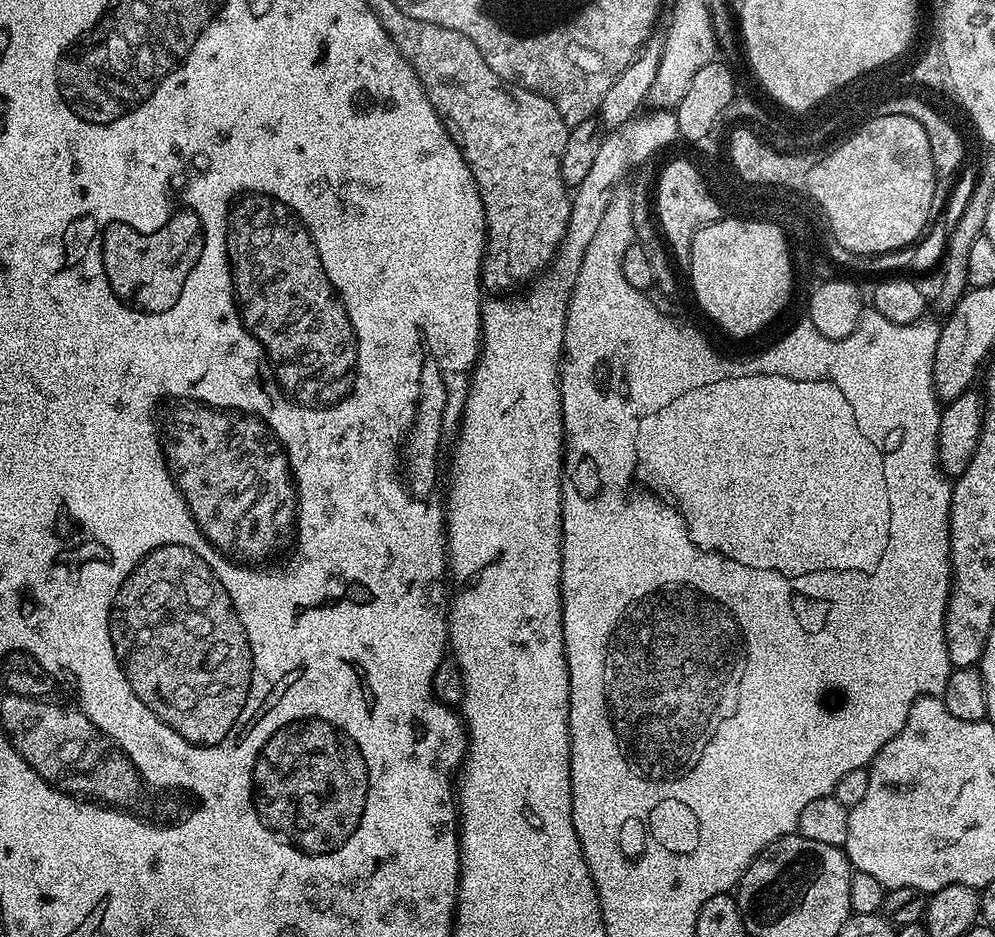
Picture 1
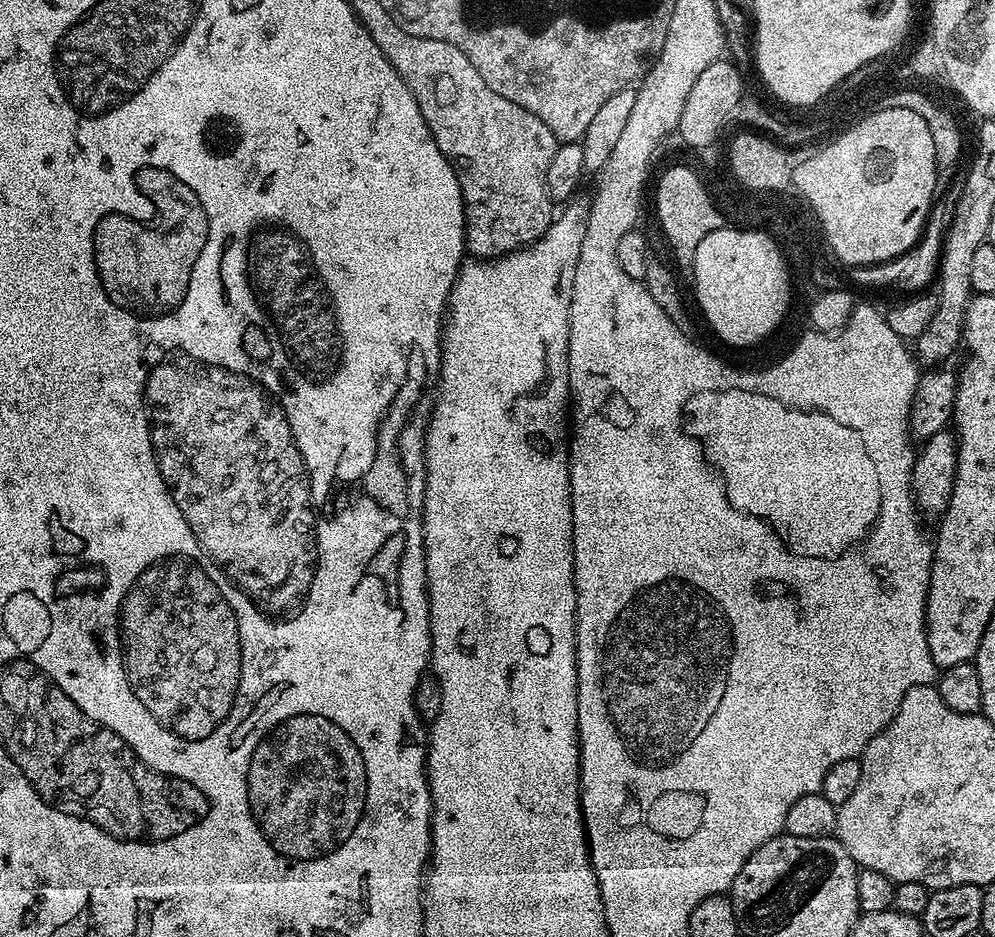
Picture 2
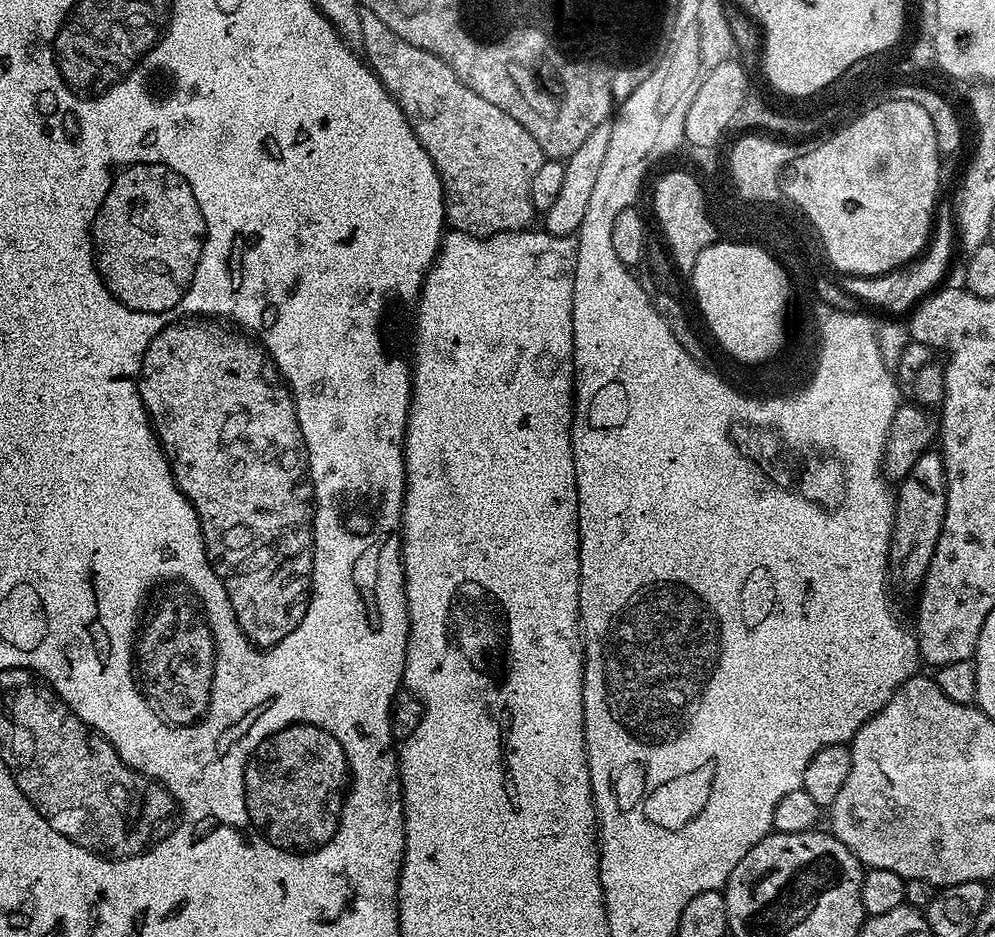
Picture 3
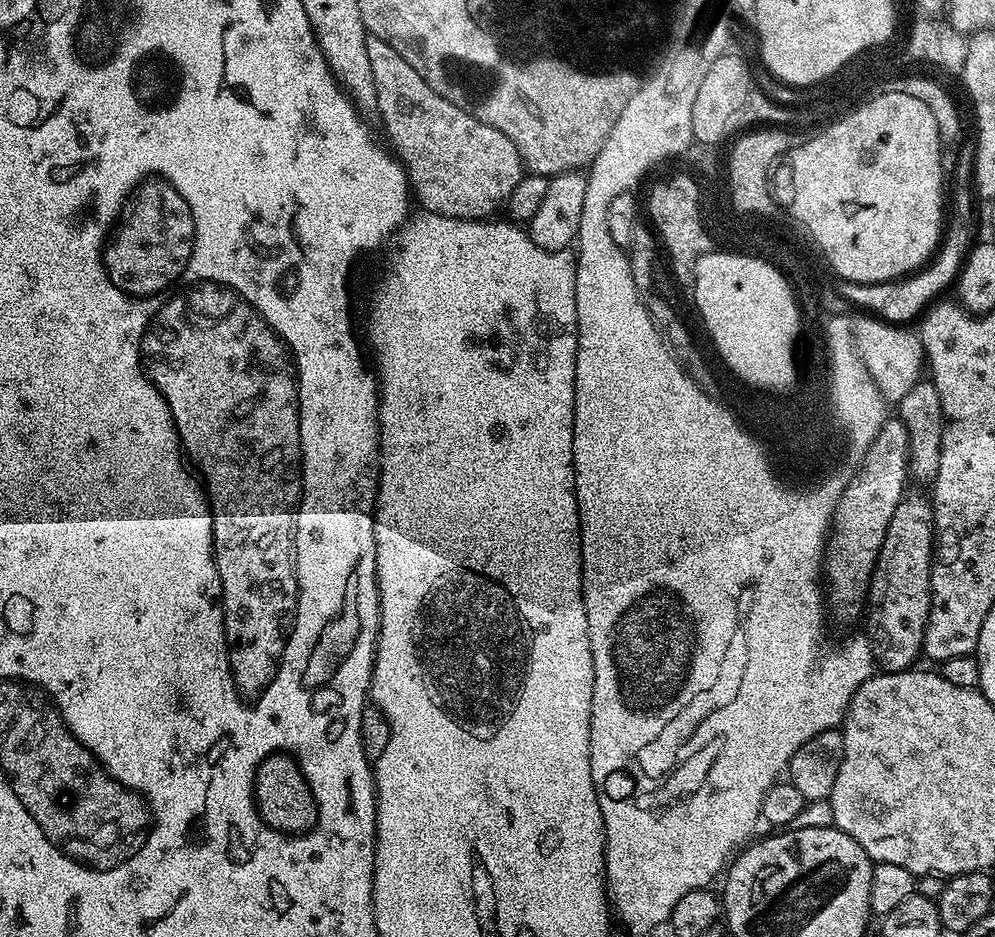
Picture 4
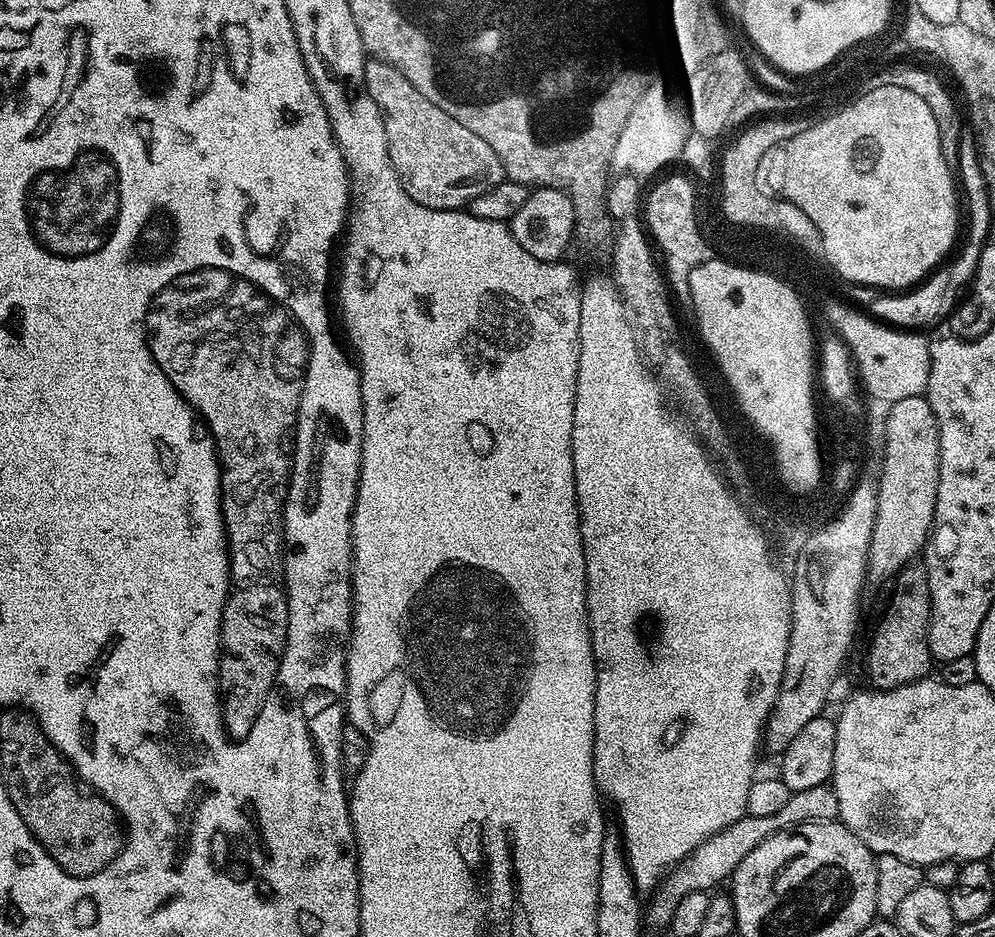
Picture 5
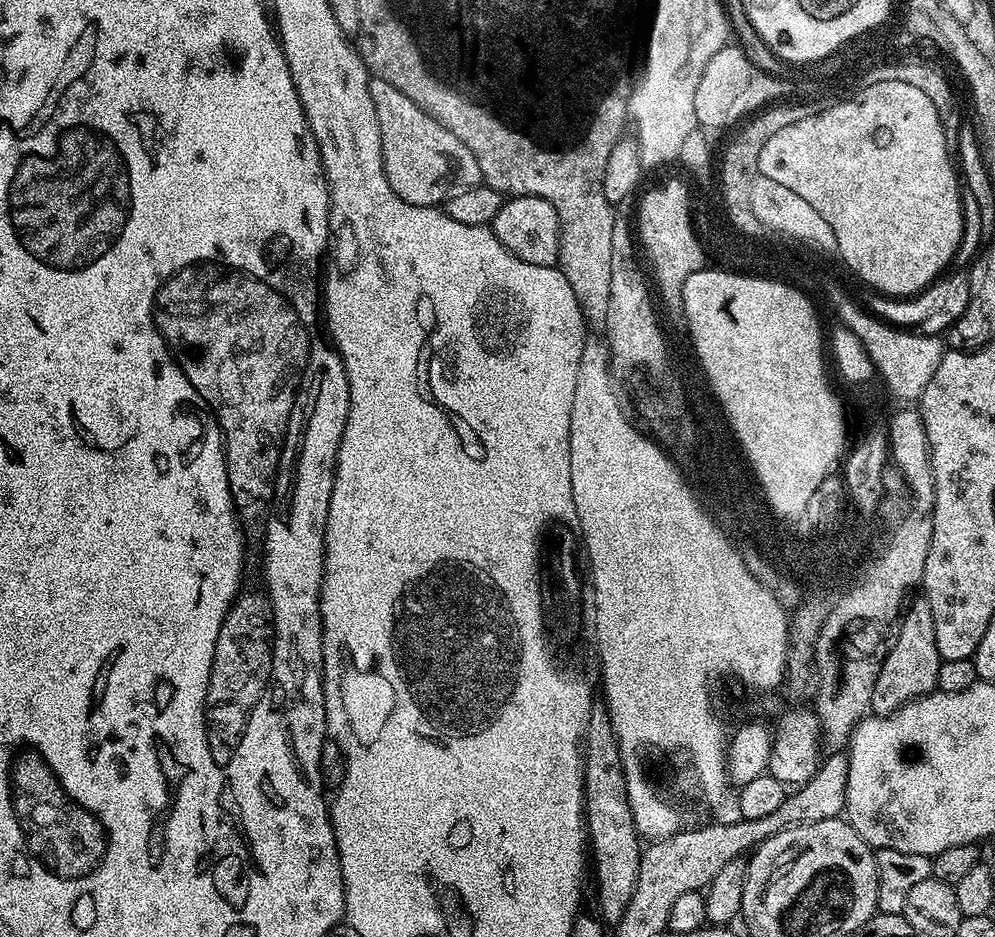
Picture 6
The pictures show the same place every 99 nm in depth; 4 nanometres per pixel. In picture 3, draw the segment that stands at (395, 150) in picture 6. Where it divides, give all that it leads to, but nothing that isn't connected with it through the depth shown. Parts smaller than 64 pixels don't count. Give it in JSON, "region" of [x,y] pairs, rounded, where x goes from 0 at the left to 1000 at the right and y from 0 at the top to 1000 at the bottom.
{"region":[[[367,7],[362,9],[360,47],[366,50],[364,60],[370,72],[400,109],[420,152],[424,152],[424,160],[428,160],[440,181],[446,200],[449,238],[457,247],[484,253],[534,244],[535,231],[540,229],[539,221],[535,218],[535,195],[537,186],[541,186],[549,170],[545,156],[537,152],[537,143],[533,143],[525,130],[517,130],[509,117],[501,117],[501,113],[496,113],[496,109],[488,109],[484,100],[476,100],[476,96],[463,88],[447,64],[408,45],[408,41],[400,41],[400,36],[396,36],[396,32],[392,32],[392,28],[380,19],[380,15]]]}

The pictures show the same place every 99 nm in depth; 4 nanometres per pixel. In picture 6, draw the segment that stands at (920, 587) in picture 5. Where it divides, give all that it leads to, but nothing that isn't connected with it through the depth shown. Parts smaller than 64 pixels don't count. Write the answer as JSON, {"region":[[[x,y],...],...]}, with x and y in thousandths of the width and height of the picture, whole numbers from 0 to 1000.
{"region":[[[922,638],[917,645],[917,650],[915,649],[916,645],[904,663],[896,693],[886,707],[886,715],[882,715],[882,728],[878,728],[875,759],[882,764],[902,760],[907,752],[914,751],[916,747],[942,737],[943,711],[946,703],[939,681],[939,660],[935,655],[935,642]]]}

